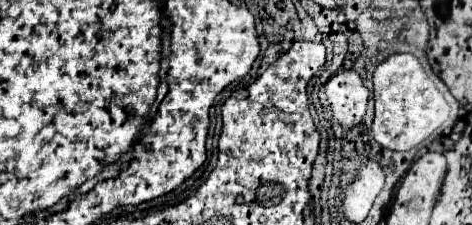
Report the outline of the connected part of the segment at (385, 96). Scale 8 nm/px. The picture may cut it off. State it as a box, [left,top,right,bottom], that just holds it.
[373,53,449,151]

